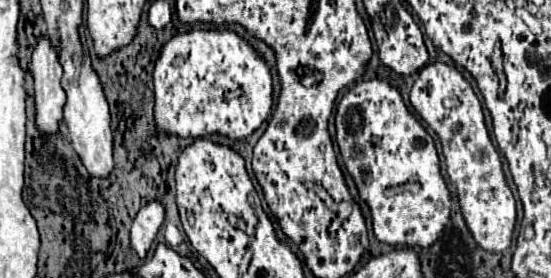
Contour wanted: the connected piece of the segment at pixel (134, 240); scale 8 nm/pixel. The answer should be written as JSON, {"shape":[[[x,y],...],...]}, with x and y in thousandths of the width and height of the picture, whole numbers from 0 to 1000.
{"shape":[[[283,719],[272,727],[269,741],[261,741],[247,770],[247,784],[240,799],[240,827],[236,827],[236,878],[254,935],[265,928],[265,914],[276,885],[276,863],[283,856],[294,799],[298,799],[298,741]]]}

